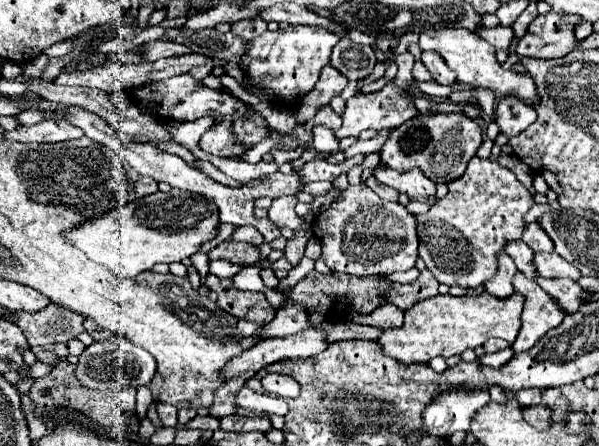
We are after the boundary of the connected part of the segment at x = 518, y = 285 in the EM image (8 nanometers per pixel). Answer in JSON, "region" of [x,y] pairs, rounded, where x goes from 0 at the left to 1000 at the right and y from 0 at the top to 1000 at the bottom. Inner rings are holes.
{"region":[[[863,610],[856,619],[856,646],[860,655],[876,659],[880,668],[873,700],[873,731],[866,740],[860,771],[853,776],[856,789],[873,789],[886,780],[900,762],[900,753],[907,753],[913,740],[933,731],[937,717],[943,713],[943,700],[940,691],[933,691],[933,682],[927,682],[927,668],[907,655],[907,646],[900,646],[893,628],[873,619],[873,610]]]}

